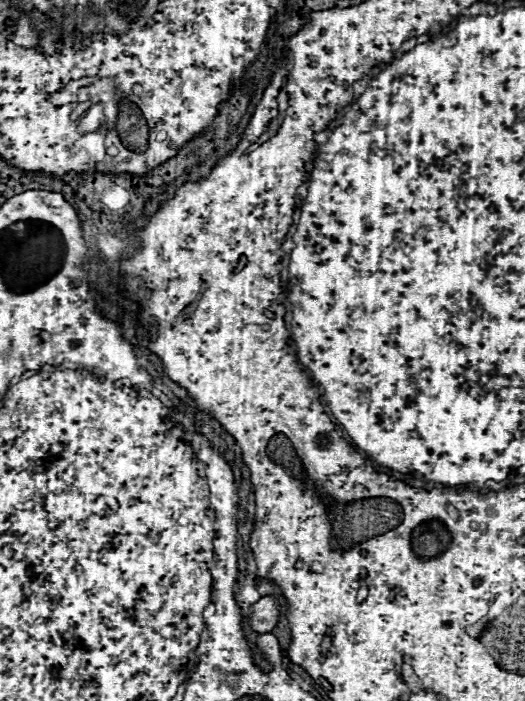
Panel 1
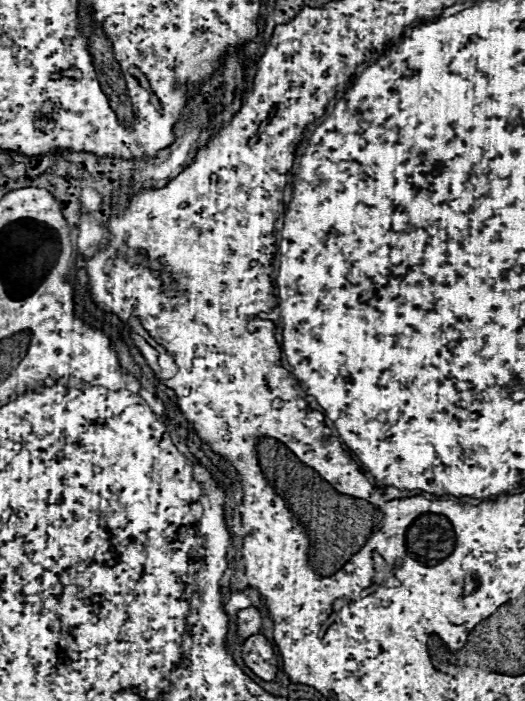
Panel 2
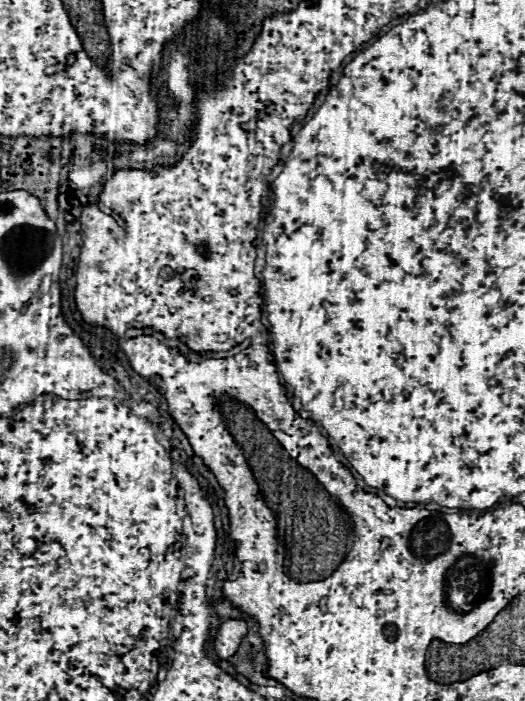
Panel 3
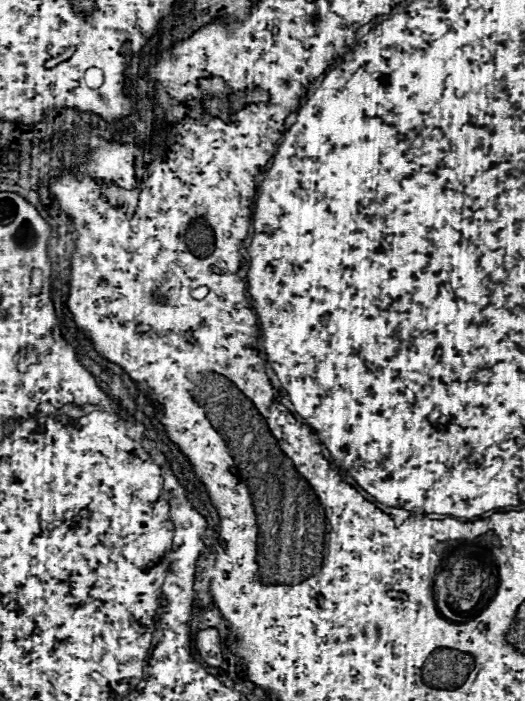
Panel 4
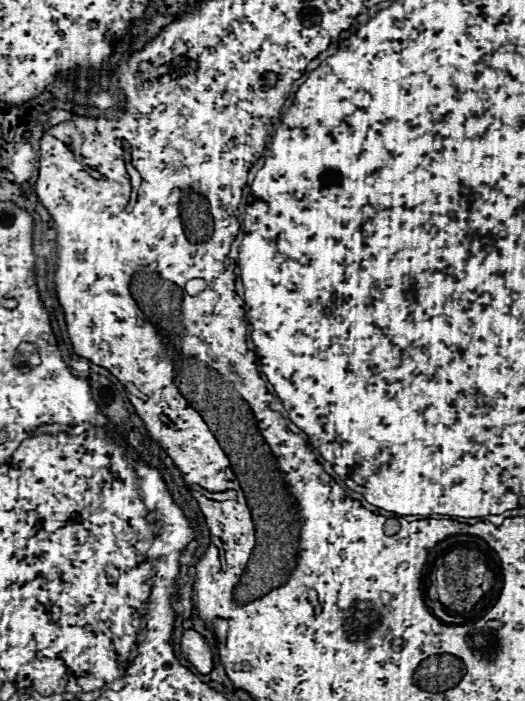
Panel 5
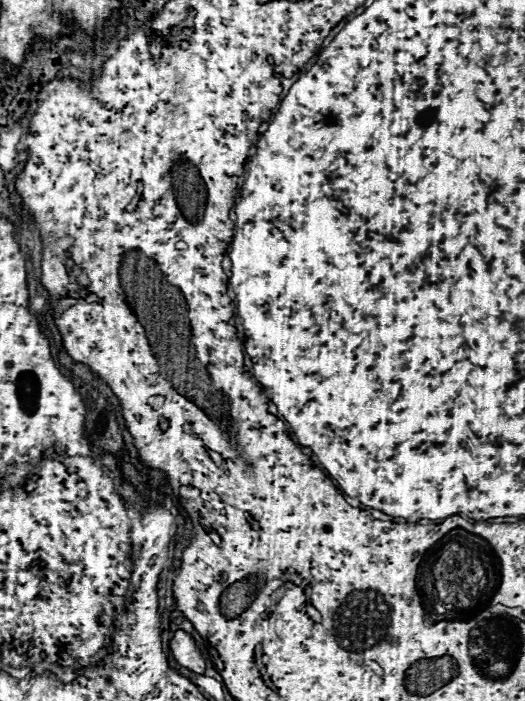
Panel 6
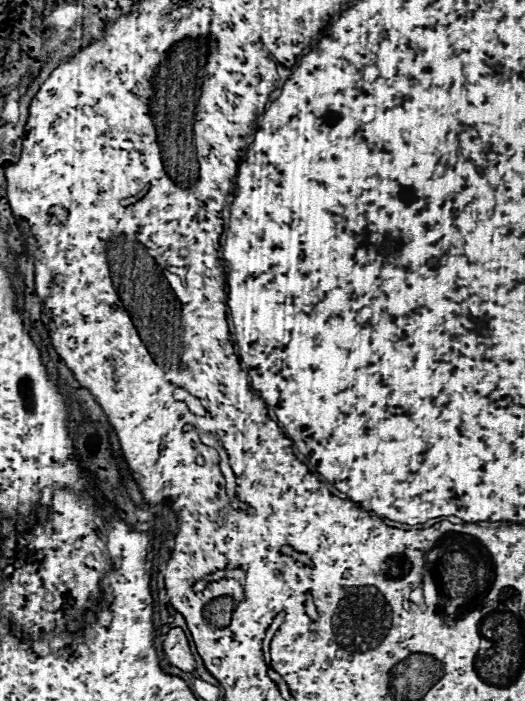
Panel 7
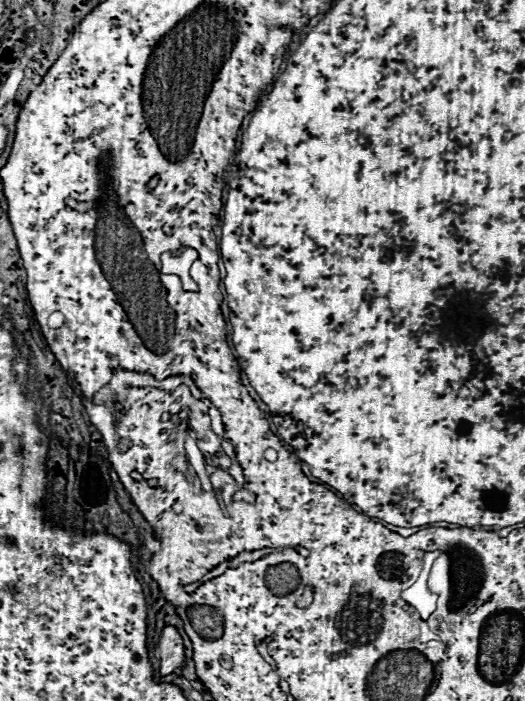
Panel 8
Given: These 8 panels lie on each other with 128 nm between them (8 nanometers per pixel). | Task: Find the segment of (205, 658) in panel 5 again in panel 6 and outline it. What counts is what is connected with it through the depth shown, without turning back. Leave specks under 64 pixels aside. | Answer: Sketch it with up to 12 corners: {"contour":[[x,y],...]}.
{"contour":[[178,630],[170,650],[180,666],[204,674],[206,662],[194,638]]}

